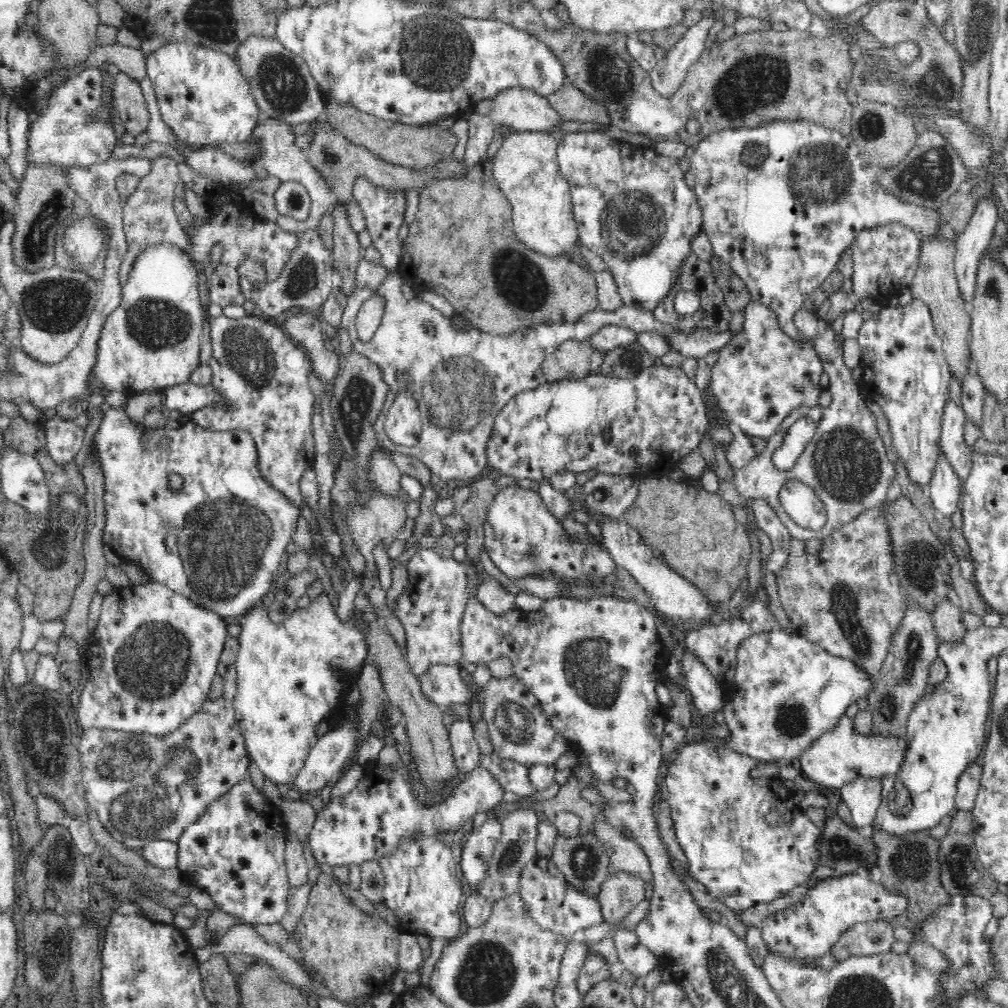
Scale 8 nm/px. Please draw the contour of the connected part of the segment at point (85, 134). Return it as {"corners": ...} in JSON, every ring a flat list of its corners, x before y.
{"corners":[[85,69,50,90,46,104,27,126,25,155,20,162,21,168,27,167,28,164,58,164,62,167,86,168,112,156,116,140,113,127,107,122,92,121,93,111,101,104,102,82,99,69]]}

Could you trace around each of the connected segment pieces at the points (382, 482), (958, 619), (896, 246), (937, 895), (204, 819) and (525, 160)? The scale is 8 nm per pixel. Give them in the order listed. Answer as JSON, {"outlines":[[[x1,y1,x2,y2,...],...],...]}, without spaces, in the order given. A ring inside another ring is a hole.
{"outlines":[[[383,449,372,456,373,481,378,485,379,492,386,498,398,498,405,493,401,485,402,475,403,472]],[[950,600,940,603,931,613,937,638,942,644,962,644,966,626,962,623,962,610]],[[892,222,892,224,862,230,860,234,856,234,851,248,853,254,852,291,840,290,832,294,816,309,816,314,820,319,831,324,836,318,854,311,854,306,860,300,876,298,885,293,882,290,896,293,901,287,910,286,920,266,920,250,922,250,920,237,903,223]],[[874,829,872,838,878,848,877,854,880,854,876,865,878,878,886,888,908,897,910,905,906,915,909,921,920,921,927,915,926,912,948,900,950,895,945,892,937,878,938,841,928,832,916,832,904,838,894,838]],[[250,776,240,779,230,790,228,790,228,792,225,792,219,797,220,798,210,804,210,807,206,809,206,812,204,812,196,822,187,826,181,832,180,838,177,842,175,867,180,870,184,878,184,883,188,882,192,886,203,889,205,893,208,893,208,896,214,901,216,909,235,916,235,918,239,918,242,922,248,923,252,926,258,926,258,924,268,926,268,924,280,923,282,918,284,918,284,915,287,913,288,890,290,890,285,869,285,848,288,828,283,822,281,808,278,808,276,804,272,804,272,802,266,798,266,795,262,794,262,792,254,786,254,782,252,782]],[[510,132,492,159,493,176,511,206,513,232,529,251,548,258,568,258,580,252,571,189,557,161,558,136,546,132]]]}

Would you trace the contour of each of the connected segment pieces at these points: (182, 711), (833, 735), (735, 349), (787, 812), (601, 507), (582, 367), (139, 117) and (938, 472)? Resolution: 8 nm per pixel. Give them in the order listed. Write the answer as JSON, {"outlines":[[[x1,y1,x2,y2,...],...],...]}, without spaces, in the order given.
{"outlines":[[[148,582,144,586,129,586,114,588,109,594,103,596,98,624,90,632,90,640,87,649,90,652,88,663,89,677,81,692,78,707,74,710,74,716,82,728,85,729,112,729,124,733,146,733,156,738,176,731,182,723,200,710,203,702,208,700,210,682,216,674,216,666,224,650,224,641,228,635,226,621,214,612,197,605,184,595,172,591,162,583]],[[844,713,838,717,836,724,832,728,825,730,820,736,817,736,816,740,813,740,810,746,799,754,798,759,807,779,823,784,832,790,840,790,842,786,856,781,856,778,882,779,898,776,900,770,902,770,902,766,904,766,907,752,908,739,905,734,893,735,874,732,871,734,860,734,860,732,854,728,852,718]],[[753,299,744,308,745,321,740,333,730,344,719,350,719,357,711,367,711,388,716,408,731,427,737,427,743,434,764,440,776,434,784,419,797,408,814,408,824,388,820,385,823,362,816,352,812,338,800,336,793,339,778,323,776,314,767,306]],[[716,741,684,744,665,767,665,782,670,791,669,807,677,841,694,878,704,884,707,892,734,912,759,902,770,902,806,883,823,864,820,851,822,829,812,823,797,807,797,799,780,778,755,778,752,770,759,761,732,752]],[[599,472,582,483,585,502,595,510,616,518,624,514,635,501,639,479,640,476]],[[590,337,581,341,565,340,544,359,543,371,548,382,586,378,590,372,592,353,593,346]],[[118,73,114,86,114,100,120,119,132,134,148,129,151,113,144,99,139,81,125,73]],[[940,452,940,458,938,464,936,464,936,470,932,474,932,482,930,482,928,493,938,518,951,519,952,514,958,510,963,491,961,484,961,480,946,462,943,453]]]}

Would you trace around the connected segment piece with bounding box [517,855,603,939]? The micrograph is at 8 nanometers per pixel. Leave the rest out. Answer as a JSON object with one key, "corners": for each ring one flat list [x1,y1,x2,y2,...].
{"corners":[[537,855,531,865,527,865,519,878,519,889,523,907,528,916,542,929,569,938,577,930,601,924,598,896,588,896,572,888,564,875,560,874,551,858]]}

